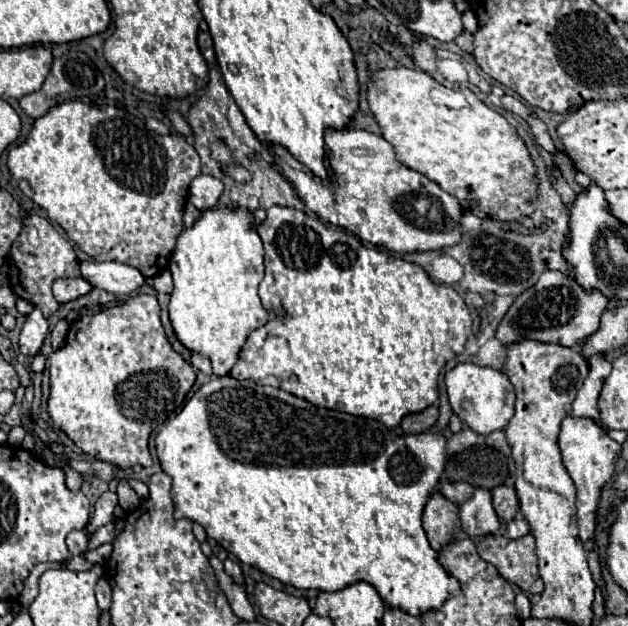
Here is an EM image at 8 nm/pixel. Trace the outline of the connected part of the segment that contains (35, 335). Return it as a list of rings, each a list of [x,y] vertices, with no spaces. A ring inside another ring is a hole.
[[[35,308],[29,316],[27,316],[27,322],[21,330],[21,336],[19,336],[19,350],[25,354],[25,356],[35,356],[47,336],[47,330],[49,330],[49,324],[45,320],[45,316],[41,314],[39,308]]]

